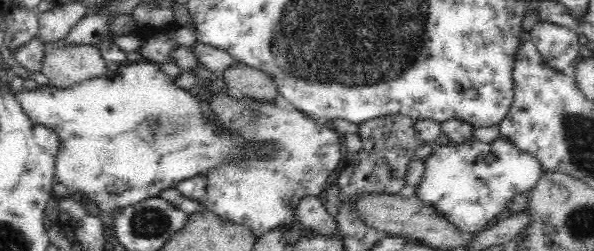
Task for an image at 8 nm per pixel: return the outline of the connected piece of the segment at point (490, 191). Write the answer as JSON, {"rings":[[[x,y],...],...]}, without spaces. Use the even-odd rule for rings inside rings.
{"rings":[[[474,138],[464,139],[464,144],[432,146],[432,154],[425,160],[422,180],[415,186],[416,195],[426,206],[434,207],[461,234],[477,234],[494,216],[504,216],[507,202],[516,194],[526,194],[544,172],[543,166],[528,152],[522,152],[508,139],[498,138],[494,144],[482,144]]]}

